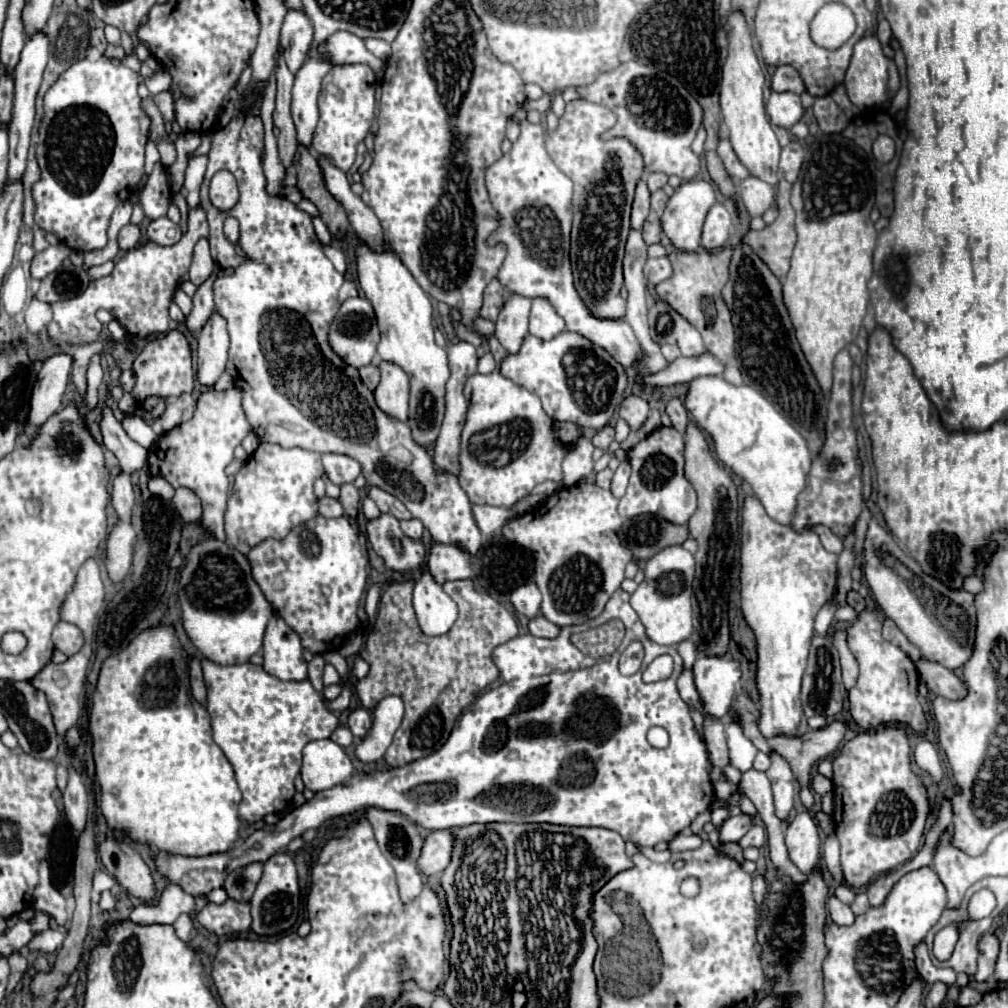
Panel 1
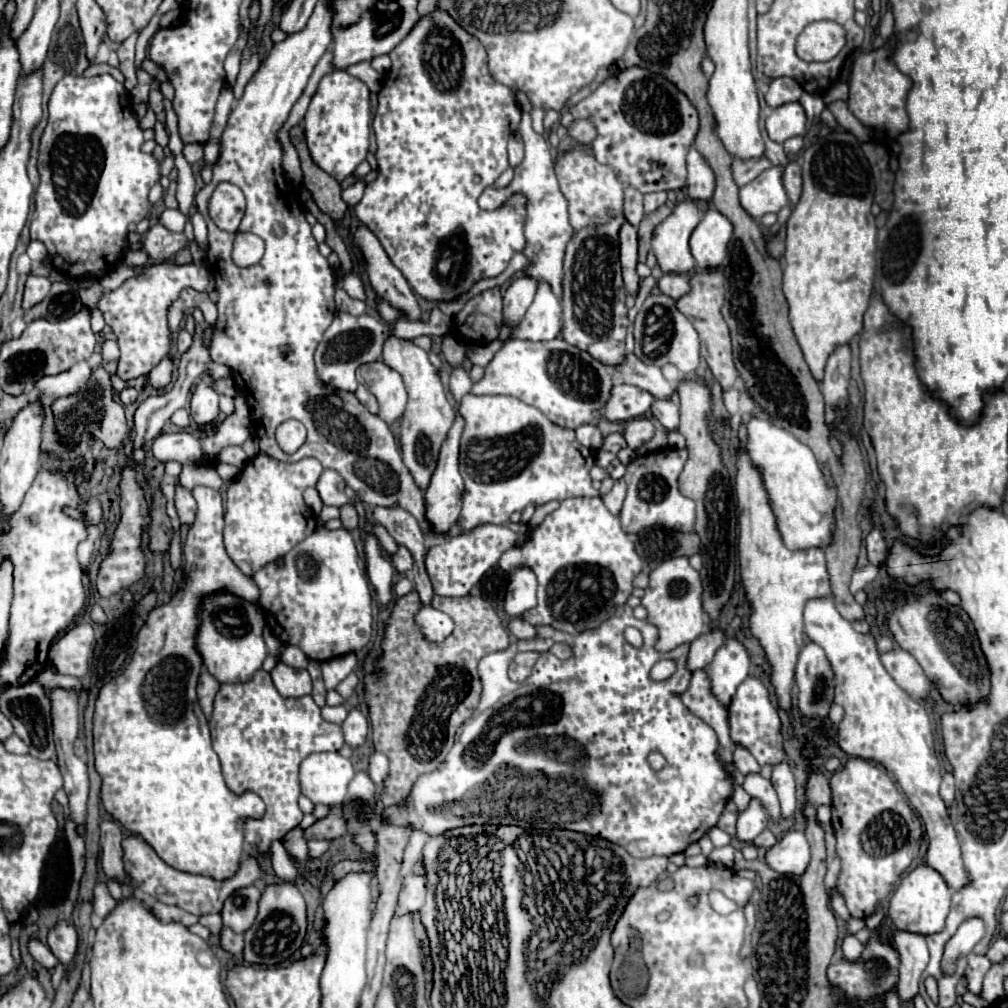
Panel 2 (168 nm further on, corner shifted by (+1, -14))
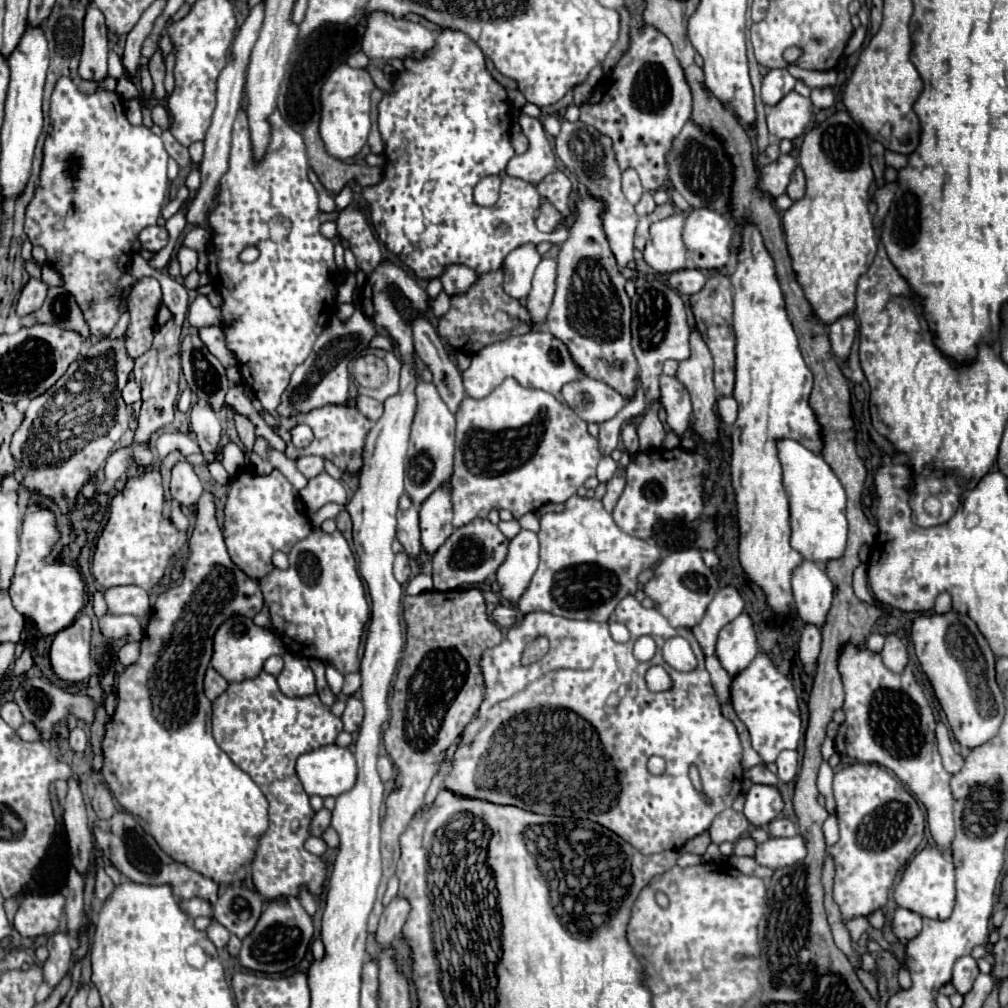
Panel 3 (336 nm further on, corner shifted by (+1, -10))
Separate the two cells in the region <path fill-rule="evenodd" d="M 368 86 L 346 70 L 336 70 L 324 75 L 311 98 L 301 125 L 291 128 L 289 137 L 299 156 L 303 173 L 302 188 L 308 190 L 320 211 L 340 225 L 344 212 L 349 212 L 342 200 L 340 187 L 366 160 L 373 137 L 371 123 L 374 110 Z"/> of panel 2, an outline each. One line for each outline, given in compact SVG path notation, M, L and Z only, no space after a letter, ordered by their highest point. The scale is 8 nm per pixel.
M334 69L320 80L308 105L302 125L310 156L316 166L338 183L348 181L348 177L369 153L374 115L371 99L370 89L364 82L346 70Z
M302 124L291 128L289 137L299 156L303 173L301 187L308 190L308 193L312 196L316 206L320 208L320 211L332 218L335 224L342 224L340 220L344 218L344 212L349 212L341 197L343 189L340 186L342 184L338 183L330 174L324 172L324 170L321 170L319 166L314 164L307 143L305 142Z

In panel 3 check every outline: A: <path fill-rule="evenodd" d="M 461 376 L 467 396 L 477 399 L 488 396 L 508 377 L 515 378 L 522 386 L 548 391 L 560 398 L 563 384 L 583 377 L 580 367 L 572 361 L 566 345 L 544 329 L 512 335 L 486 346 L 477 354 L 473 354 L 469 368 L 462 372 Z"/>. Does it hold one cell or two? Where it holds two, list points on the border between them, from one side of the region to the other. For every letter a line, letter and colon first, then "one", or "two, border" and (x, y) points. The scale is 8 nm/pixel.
A: one

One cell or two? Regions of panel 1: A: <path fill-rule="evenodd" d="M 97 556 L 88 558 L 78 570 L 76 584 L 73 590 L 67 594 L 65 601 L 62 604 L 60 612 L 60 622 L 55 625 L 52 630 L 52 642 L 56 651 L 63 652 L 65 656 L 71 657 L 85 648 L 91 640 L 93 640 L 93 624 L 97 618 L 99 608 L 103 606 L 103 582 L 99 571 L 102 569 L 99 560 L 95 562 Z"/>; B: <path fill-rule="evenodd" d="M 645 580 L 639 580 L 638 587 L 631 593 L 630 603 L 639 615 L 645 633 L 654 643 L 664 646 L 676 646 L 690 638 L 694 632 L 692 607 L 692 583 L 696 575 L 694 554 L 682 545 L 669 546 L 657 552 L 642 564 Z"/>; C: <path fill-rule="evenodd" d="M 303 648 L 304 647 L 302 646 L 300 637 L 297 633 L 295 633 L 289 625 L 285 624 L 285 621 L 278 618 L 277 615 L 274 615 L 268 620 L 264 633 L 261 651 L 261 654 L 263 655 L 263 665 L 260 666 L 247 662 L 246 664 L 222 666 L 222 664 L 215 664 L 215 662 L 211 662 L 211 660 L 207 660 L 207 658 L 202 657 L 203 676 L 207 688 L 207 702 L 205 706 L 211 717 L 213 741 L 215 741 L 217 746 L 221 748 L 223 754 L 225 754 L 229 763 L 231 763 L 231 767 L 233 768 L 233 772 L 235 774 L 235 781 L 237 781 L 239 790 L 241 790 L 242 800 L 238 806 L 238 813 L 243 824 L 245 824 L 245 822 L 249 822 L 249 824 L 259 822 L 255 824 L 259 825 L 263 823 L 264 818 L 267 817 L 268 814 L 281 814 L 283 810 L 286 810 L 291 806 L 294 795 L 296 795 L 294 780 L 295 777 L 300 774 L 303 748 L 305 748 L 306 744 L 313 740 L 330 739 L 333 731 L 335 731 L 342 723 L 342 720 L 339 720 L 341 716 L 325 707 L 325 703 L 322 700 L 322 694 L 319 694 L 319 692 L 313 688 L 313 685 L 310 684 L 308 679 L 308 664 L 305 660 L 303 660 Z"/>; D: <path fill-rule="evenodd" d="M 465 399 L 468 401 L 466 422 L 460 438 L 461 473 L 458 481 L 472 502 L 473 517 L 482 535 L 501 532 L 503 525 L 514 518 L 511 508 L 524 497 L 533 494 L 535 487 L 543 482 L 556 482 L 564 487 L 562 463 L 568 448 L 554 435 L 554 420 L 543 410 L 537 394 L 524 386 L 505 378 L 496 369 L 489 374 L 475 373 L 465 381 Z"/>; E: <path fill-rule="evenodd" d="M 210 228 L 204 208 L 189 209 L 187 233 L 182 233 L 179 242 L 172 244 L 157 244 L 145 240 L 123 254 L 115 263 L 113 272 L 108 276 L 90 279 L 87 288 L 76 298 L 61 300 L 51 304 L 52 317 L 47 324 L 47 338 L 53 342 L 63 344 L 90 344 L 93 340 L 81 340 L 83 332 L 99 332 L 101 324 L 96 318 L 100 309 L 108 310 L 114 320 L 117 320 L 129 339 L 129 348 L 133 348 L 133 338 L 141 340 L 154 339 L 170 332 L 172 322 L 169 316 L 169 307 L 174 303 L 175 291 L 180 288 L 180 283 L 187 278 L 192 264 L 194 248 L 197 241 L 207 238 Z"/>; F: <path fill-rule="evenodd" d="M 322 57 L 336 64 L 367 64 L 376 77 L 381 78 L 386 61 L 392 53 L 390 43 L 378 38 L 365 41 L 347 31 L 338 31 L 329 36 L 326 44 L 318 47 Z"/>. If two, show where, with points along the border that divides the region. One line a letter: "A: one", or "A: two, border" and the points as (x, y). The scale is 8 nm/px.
A: two, border (60, 619), (74, 623), (88, 642)
B: one
C: two, border (262, 665), (268, 673), (284, 681), (307, 679)
D: two, border (472, 505), (486, 504), (510, 508)
E: one
F: two, border (364, 41), (364, 45), (375, 56), (385, 61)

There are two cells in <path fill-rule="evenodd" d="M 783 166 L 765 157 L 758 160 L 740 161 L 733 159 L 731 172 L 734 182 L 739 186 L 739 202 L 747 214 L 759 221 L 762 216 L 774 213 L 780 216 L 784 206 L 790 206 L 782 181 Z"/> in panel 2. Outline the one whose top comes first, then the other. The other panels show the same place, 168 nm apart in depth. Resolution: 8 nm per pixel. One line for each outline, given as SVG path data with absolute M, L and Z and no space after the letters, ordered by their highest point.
M767 157L747 161L733 159L731 164L733 180L739 188L742 188L742 186L747 186L749 182L755 180L758 175L773 167L773 165L773 160Z
M774 163L747 186L739 188L739 202L747 214L759 221L762 216L774 213L780 216L784 206L790 206L782 181L783 166Z

